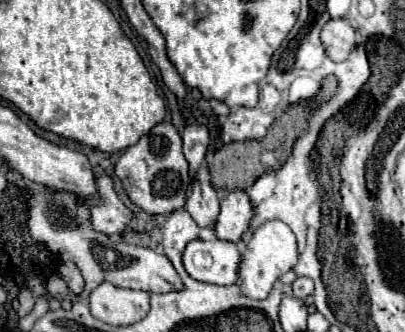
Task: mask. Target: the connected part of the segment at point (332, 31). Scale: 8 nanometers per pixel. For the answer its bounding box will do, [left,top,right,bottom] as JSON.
[321,19,355,61]

